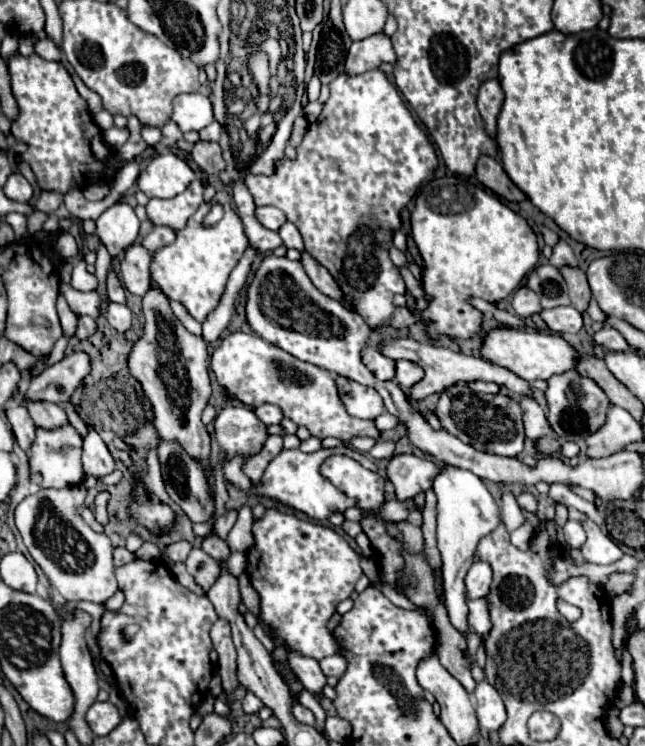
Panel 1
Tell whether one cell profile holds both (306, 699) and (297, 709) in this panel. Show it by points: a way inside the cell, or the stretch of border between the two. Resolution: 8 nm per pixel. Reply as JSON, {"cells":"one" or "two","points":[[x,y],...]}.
{"cells":"two","points":[[298,701],[300,704],[302,704],[302,706],[305,706],[306,708],[308,708],[308,710],[311,710],[314,713],[316,726]]}

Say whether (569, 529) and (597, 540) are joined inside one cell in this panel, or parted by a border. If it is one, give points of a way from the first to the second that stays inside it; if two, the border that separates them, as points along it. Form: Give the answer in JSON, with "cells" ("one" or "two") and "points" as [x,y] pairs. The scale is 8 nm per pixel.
{"cells":"two","points":[[569,519],[572,519],[573,521],[578,521],[584,527],[586,533],[587,538],[585,544],[579,549]]}

